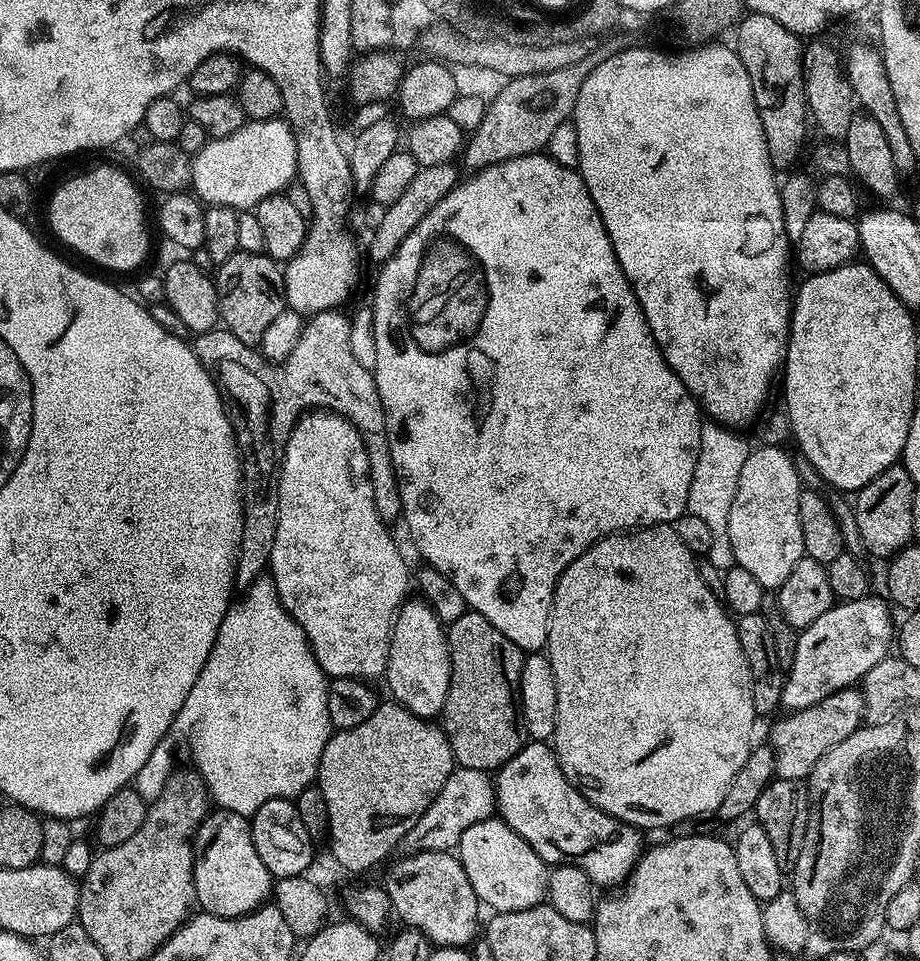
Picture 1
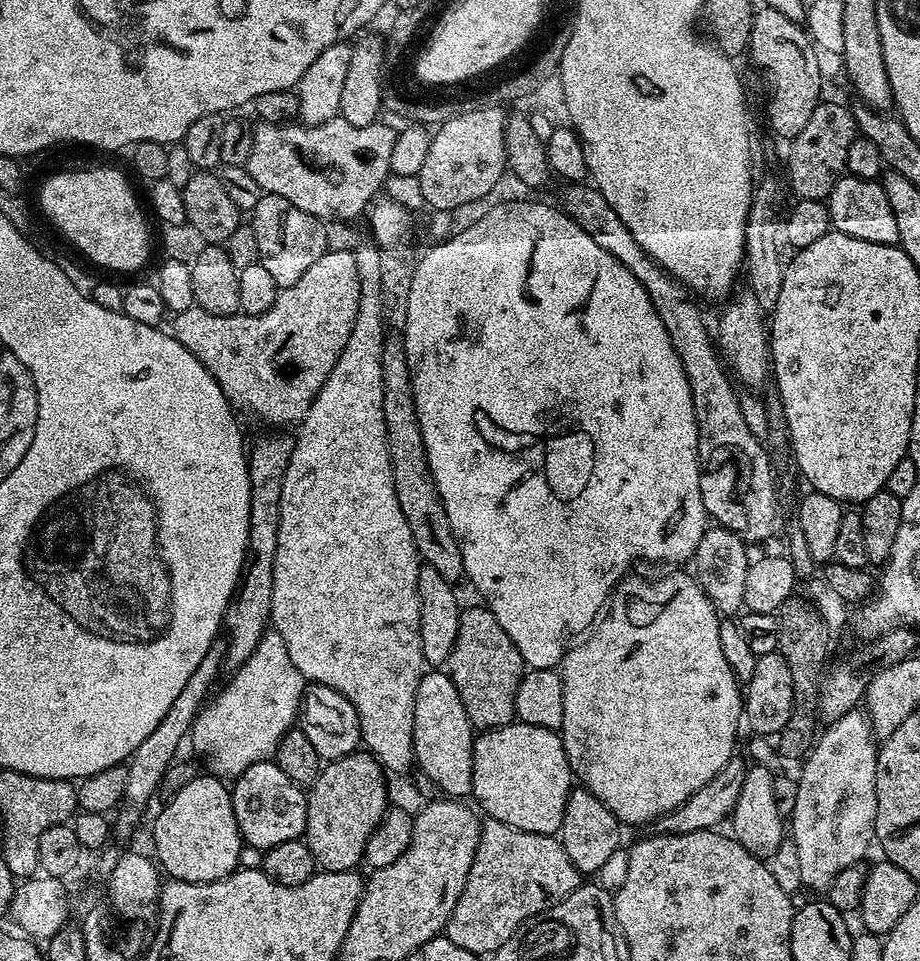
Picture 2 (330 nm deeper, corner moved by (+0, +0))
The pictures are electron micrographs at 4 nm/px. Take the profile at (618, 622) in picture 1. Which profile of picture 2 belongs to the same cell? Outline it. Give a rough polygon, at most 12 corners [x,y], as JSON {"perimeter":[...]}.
{"perimeter":[[691,571],[621,580],[558,665],[573,777],[624,826],[733,759]]}

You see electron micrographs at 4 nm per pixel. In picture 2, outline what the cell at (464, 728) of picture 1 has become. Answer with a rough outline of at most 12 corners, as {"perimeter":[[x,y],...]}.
{"perimeter":[[486,606],[446,665],[473,729],[516,720],[526,665]]}

